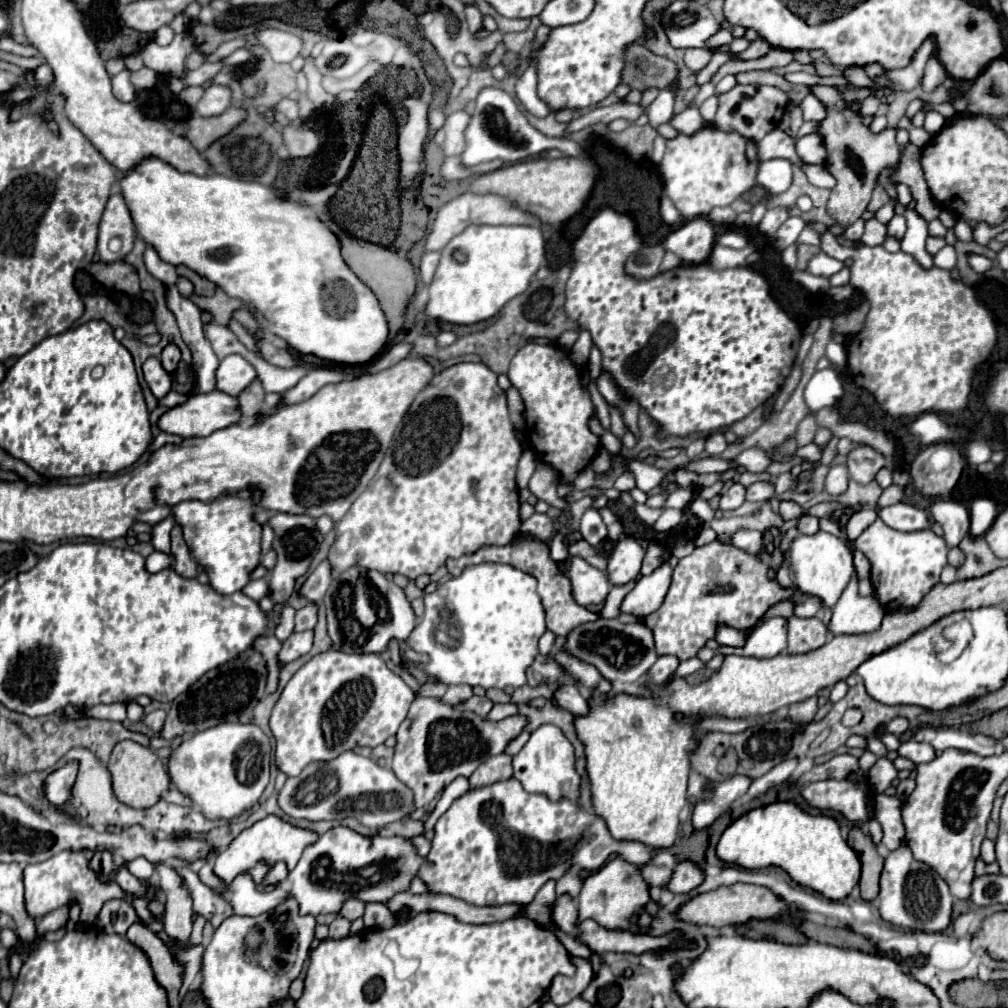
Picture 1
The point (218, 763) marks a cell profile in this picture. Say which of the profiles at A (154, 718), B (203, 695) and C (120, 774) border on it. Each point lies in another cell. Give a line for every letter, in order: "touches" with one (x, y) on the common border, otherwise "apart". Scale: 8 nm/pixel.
A: apart
B: touches (210, 727)
C: touches (168, 774)

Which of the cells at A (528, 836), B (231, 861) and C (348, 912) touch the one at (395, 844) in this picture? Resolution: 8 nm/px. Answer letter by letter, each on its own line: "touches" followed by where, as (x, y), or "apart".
A: touches (419, 867)
B: touches (303, 852)
C: touches (347, 899)

